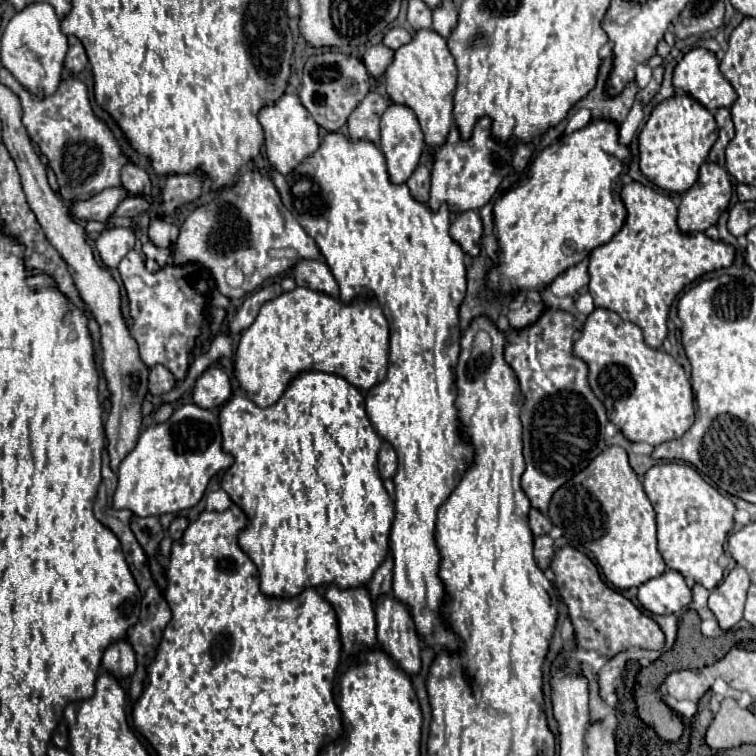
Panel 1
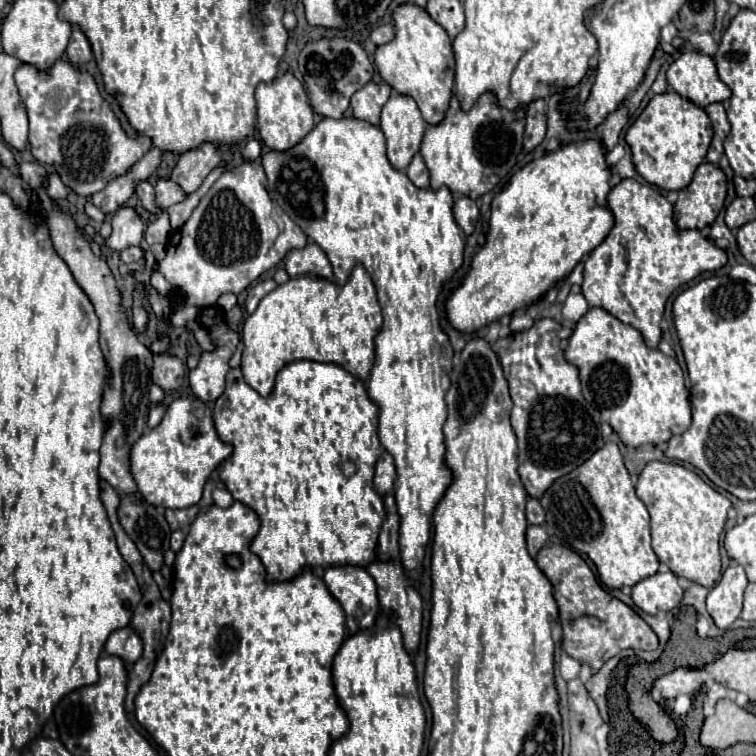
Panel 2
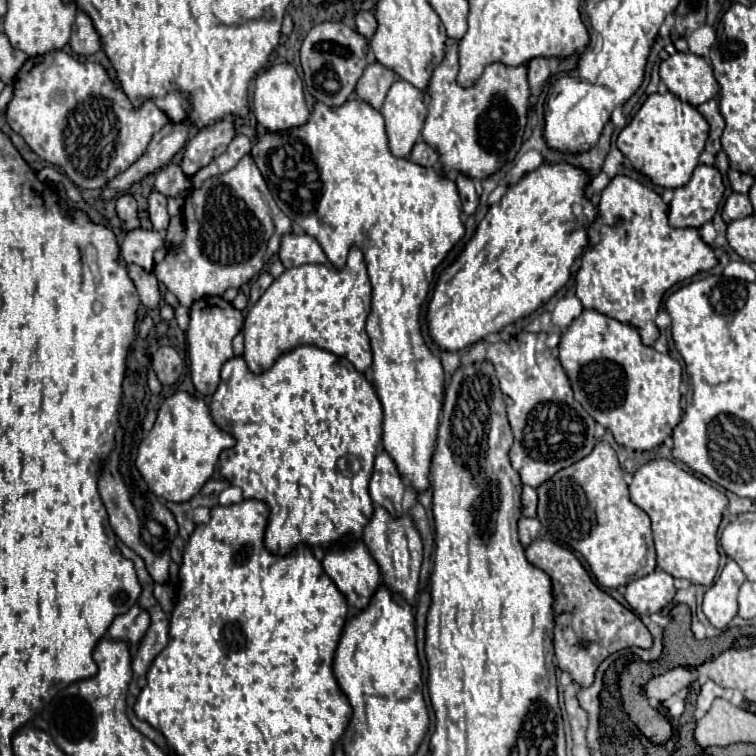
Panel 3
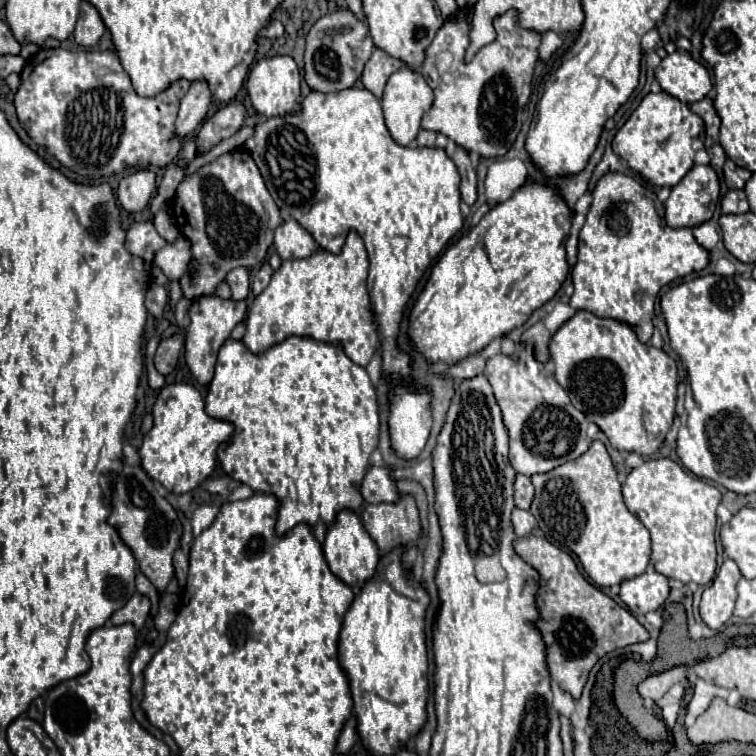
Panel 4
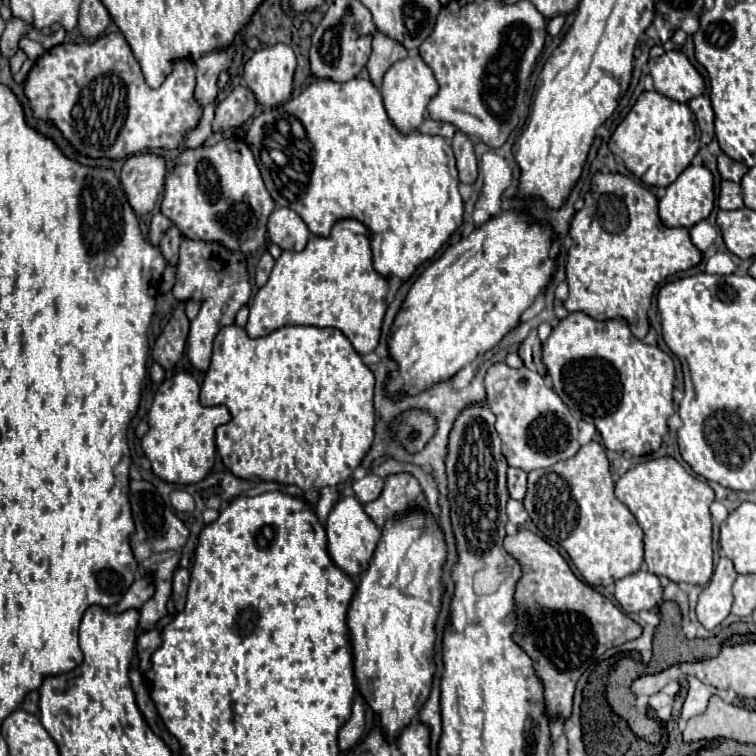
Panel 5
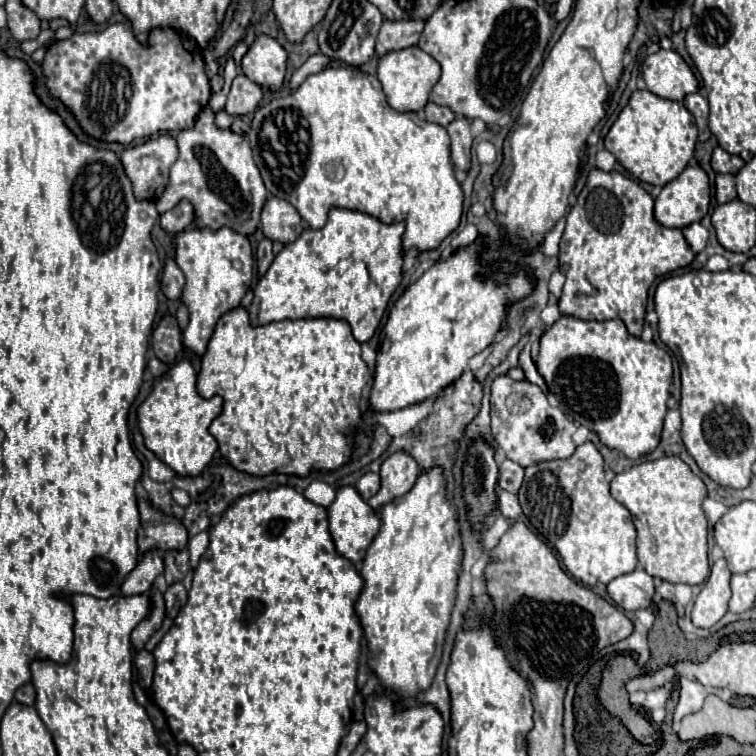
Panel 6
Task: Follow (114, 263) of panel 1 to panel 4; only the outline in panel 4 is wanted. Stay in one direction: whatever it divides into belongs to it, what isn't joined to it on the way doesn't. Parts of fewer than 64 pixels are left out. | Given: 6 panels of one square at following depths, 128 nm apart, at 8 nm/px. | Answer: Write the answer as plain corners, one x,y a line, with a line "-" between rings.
148,170
130,174
120,182
118,202
126,212
140,212
148,206
150,196
154,194
154,174

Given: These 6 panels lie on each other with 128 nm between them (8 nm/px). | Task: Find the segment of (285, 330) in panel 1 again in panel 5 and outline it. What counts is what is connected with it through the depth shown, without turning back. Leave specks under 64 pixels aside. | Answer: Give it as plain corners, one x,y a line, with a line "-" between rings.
346,218
336,222
328,238
310,238
302,252
282,252
268,282
258,290
250,304
250,318
246,324
246,334
250,338
268,336
284,326
316,326
316,328
338,328
354,346
360,356
374,352
380,340
381,327
386,312
388,280
384,280
372,268
372,252
368,230
358,220

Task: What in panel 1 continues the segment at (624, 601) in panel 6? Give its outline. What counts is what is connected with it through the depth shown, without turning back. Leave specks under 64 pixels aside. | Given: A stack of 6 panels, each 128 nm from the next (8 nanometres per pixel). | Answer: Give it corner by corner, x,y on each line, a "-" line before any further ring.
666,570
638,588
638,600
650,614
674,614
692,602
692,590
680,572

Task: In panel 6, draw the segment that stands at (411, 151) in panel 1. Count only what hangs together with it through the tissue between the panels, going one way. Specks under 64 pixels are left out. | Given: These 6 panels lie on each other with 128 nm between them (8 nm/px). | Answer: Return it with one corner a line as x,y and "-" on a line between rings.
420,48
390,52
378,60
378,80
396,112
422,112
436,80
440,80
440,64

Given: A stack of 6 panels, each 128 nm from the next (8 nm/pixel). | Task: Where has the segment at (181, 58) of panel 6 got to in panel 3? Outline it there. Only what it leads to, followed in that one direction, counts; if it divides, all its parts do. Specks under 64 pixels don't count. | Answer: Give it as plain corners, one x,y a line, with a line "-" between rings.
62,50
36,56
32,68
30,60
22,66
14,78
14,98
6,108
6,120
10,128
18,132
42,160
60,166
78,188
90,190
102,188
118,172
136,162
144,154
154,132
168,124
166,114
154,102
146,102
136,110
126,94
114,82
110,82
106,70
100,64
80,62

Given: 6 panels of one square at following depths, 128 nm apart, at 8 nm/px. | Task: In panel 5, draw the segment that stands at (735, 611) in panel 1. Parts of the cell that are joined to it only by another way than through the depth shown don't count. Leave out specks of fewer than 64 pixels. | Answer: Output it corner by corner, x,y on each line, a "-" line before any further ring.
720,558
714,568
710,582
698,596
696,616
706,630
714,630
730,614
732,608
732,584
736,580
736,570
730,558

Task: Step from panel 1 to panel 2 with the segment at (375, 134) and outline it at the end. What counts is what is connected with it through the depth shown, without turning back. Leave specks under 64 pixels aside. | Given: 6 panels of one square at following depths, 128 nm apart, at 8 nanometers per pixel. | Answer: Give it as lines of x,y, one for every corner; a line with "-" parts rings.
368,82
362,90
358,90
352,96
352,116
356,120
364,120
364,122
378,126
380,124
380,110
390,96
392,96
392,88
388,84

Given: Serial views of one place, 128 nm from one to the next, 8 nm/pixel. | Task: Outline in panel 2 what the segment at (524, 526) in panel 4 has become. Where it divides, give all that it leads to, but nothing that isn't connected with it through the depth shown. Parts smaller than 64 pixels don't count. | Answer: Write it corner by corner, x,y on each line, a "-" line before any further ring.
528,526
526,532
526,544
528,544
528,552
532,558
536,558
538,550
548,542
548,534
542,526

